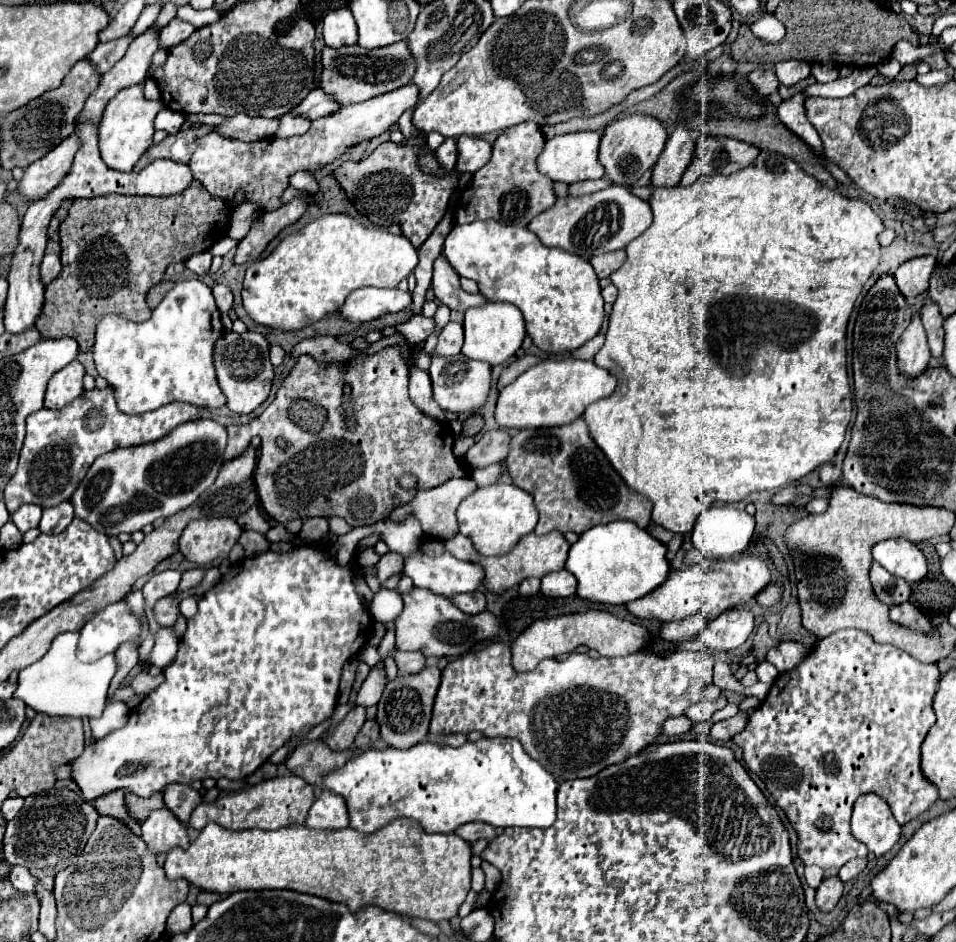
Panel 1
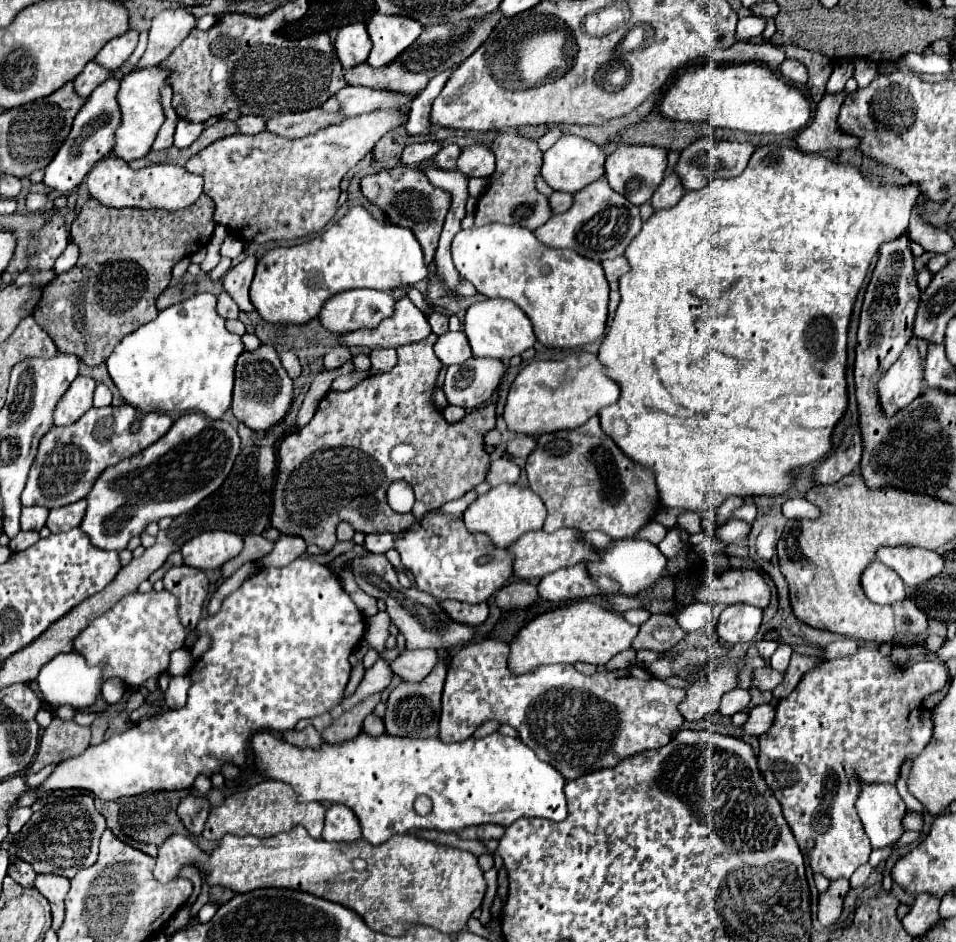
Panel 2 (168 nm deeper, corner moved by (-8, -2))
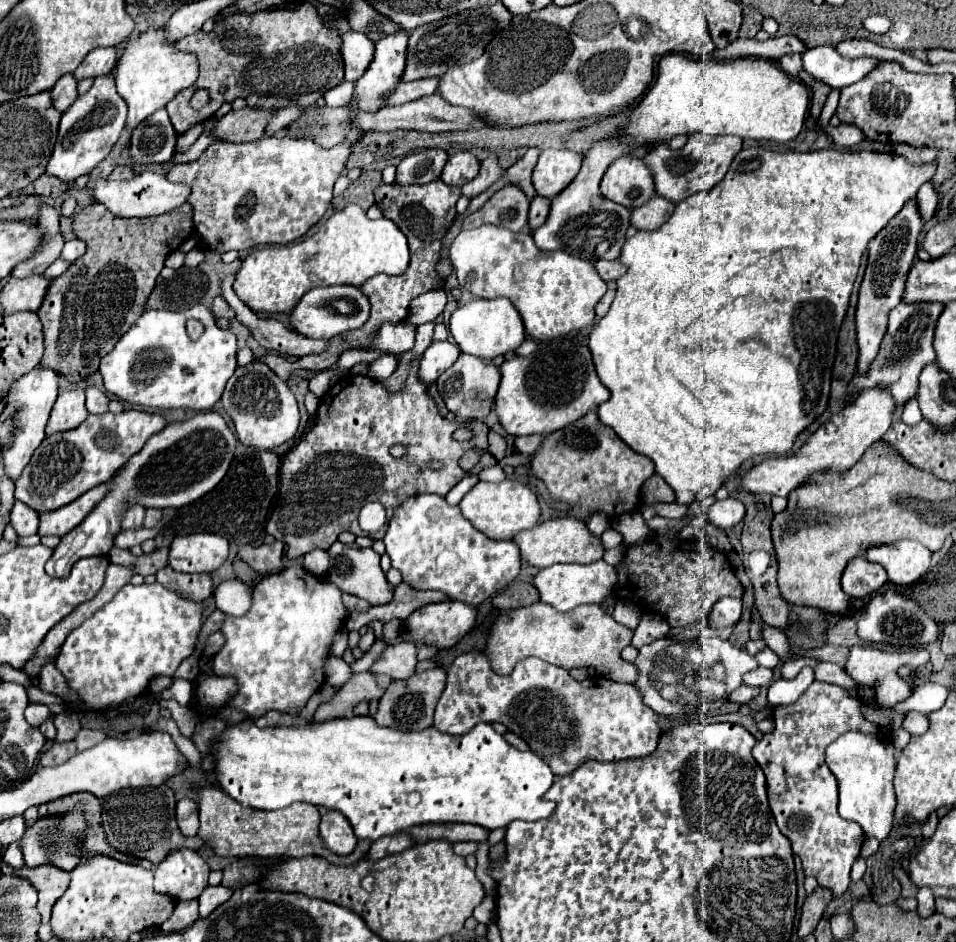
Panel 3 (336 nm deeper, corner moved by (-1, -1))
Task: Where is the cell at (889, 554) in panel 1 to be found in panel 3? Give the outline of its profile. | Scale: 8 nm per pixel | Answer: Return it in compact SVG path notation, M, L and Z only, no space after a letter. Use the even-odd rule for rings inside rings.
M898 540L866 550L866 558L884 566L894 584L912 584L930 568L930 550L916 540Z

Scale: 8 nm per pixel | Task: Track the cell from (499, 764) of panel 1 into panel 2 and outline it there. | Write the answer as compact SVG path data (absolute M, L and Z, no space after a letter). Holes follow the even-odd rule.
M260 731L249 745L257 755L257 769L269 779L293 785L301 801L329 801L351 807L361 821L363 839L373 845L411 829L459 833L463 827L483 823L509 827L523 817L541 817L555 823L567 817L561 773L541 761L521 739L501 733L483 739L469 737L459 743L443 743L439 737L403 739L387 733L381 737L361 733L339 745L323 743L319 751L303 751L275 739L270 731Z

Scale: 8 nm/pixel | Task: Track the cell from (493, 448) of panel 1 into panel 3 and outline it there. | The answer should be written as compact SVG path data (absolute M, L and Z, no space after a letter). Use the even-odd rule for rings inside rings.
M532 434L532 436L518 436L516 438L516 450L522 454L532 454L540 448L544 436L542 434Z

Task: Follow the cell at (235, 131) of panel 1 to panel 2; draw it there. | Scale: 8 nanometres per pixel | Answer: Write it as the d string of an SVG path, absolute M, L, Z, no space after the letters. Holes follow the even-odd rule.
M321 109L305 111L305 113L291 113L291 115L279 115L267 121L265 129L269 133L287 137L287 139L299 139L305 135L311 135L327 125L339 123L343 119L341 113L323 113Z

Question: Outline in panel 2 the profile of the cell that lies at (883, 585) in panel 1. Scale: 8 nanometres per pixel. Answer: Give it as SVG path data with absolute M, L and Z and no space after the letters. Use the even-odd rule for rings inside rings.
M873 561L863 571L861 587L865 595L879 605L895 605L907 597L905 583L901 581L901 577L879 561Z

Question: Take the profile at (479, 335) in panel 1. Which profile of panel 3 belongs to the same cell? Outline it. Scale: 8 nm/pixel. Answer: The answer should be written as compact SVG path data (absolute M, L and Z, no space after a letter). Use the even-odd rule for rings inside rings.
M478 298L468 304L458 306L456 312L450 316L448 330L454 336L454 340L462 352L484 358L484 360L490 360L494 356L502 356L510 350L516 350L526 338L522 318L508 298L496 298L496 300Z

